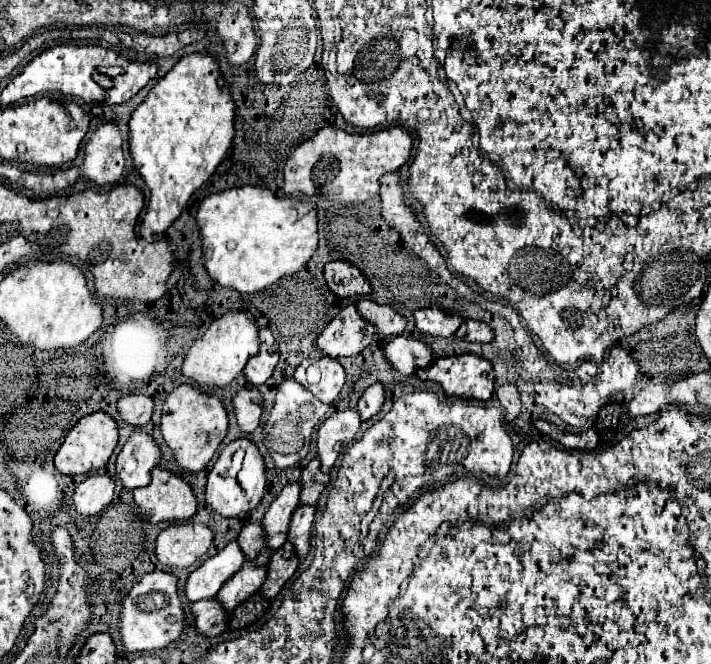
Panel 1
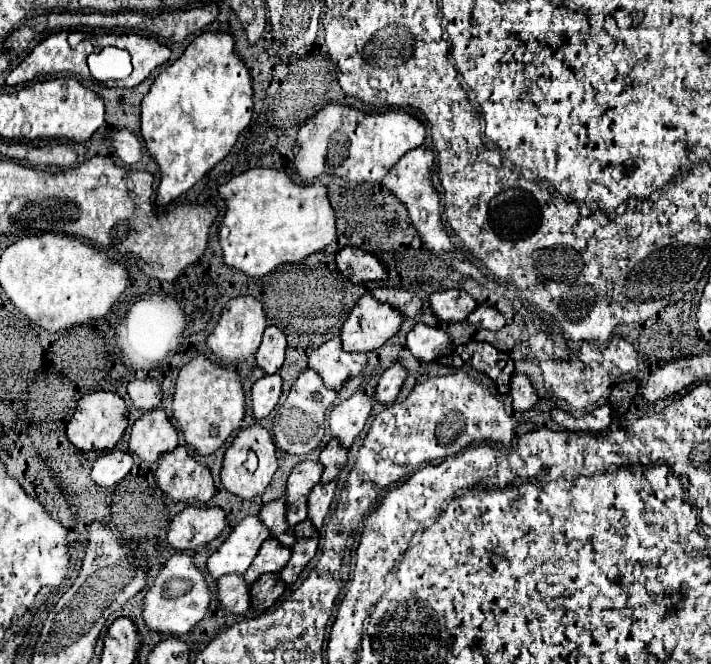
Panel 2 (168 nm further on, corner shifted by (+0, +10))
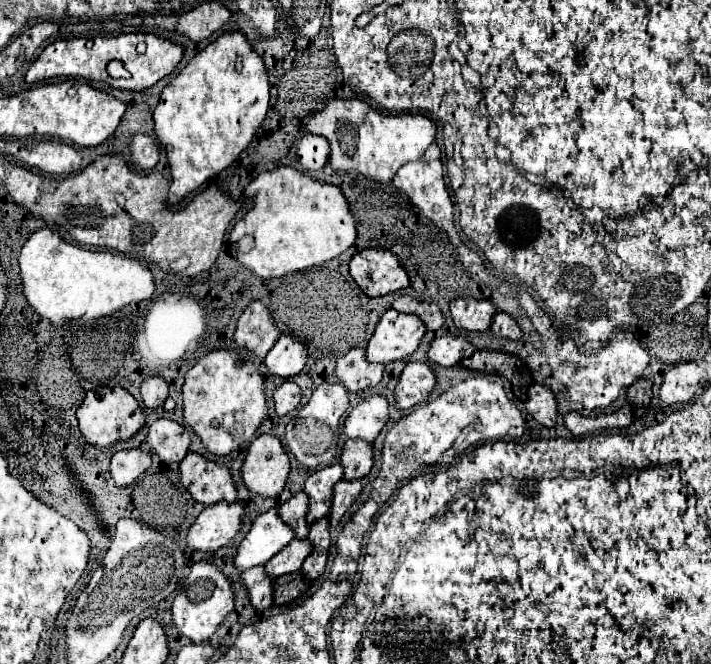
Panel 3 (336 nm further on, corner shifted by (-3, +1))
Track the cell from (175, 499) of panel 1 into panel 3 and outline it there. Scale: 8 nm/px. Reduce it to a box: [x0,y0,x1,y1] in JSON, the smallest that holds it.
[179,453,237,505]

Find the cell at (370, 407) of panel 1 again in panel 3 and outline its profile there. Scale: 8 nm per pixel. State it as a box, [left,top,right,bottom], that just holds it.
[395,361,437,409]

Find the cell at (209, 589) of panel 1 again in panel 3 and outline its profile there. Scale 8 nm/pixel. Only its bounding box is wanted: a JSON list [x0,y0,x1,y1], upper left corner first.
[235,507,295,571]

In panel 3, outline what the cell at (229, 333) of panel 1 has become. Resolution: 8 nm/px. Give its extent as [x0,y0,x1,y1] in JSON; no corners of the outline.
[233,301,281,357]

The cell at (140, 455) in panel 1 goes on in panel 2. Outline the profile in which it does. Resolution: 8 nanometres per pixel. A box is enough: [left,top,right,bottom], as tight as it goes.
[128,408,178,462]

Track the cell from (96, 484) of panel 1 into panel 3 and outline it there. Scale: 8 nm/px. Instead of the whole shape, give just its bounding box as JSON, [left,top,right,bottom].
[111,449,151,485]

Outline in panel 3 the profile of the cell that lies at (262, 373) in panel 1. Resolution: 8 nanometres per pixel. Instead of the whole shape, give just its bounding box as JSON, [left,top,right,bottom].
[265,335,307,377]

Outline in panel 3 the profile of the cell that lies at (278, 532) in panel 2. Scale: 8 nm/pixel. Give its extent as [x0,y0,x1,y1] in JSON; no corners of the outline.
[279,491,309,539]

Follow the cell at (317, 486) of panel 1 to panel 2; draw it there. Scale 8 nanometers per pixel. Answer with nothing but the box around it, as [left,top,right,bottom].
[320,440,346,482]

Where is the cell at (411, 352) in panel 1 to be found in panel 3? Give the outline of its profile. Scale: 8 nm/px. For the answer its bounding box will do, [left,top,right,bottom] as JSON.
[427,335,475,367]

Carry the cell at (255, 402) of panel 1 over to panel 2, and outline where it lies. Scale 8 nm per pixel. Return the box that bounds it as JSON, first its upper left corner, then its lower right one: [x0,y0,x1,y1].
[252,374,282,418]

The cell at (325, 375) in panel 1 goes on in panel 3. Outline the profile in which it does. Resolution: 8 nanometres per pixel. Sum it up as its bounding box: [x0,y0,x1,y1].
[337,347,385,393]

